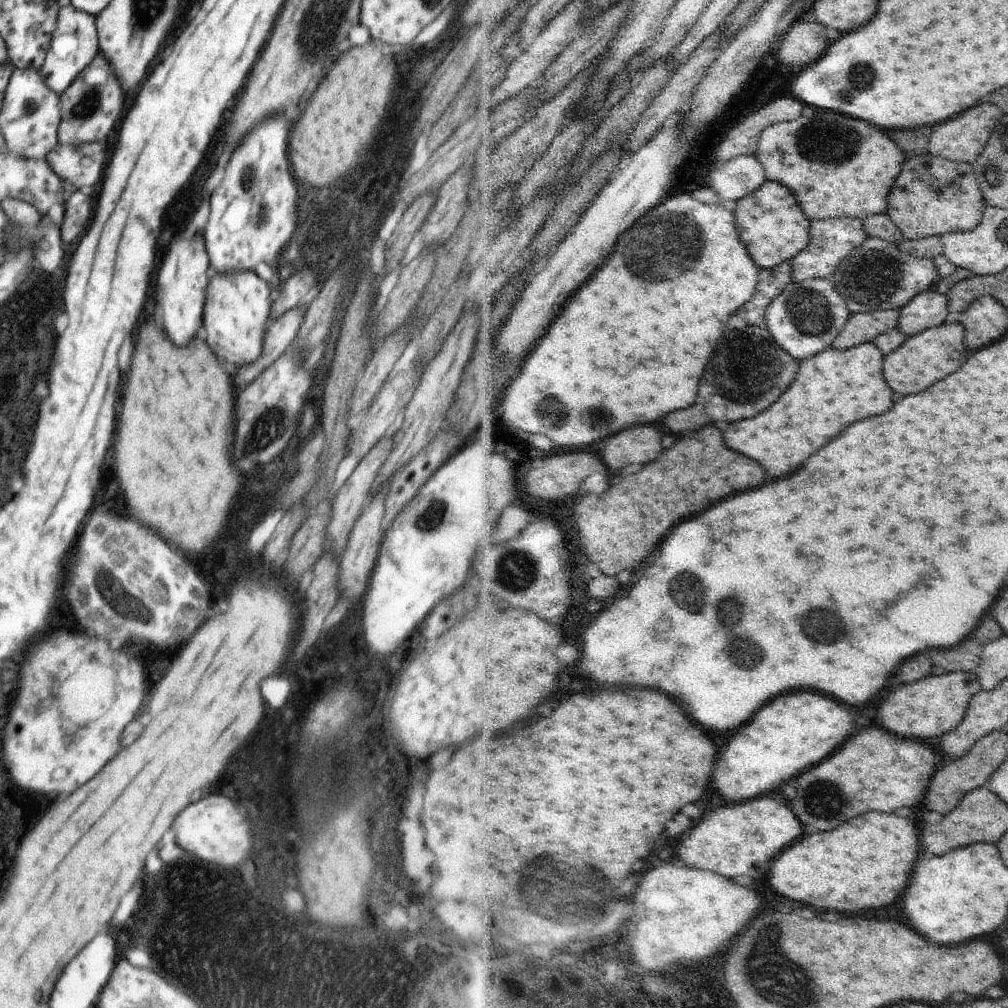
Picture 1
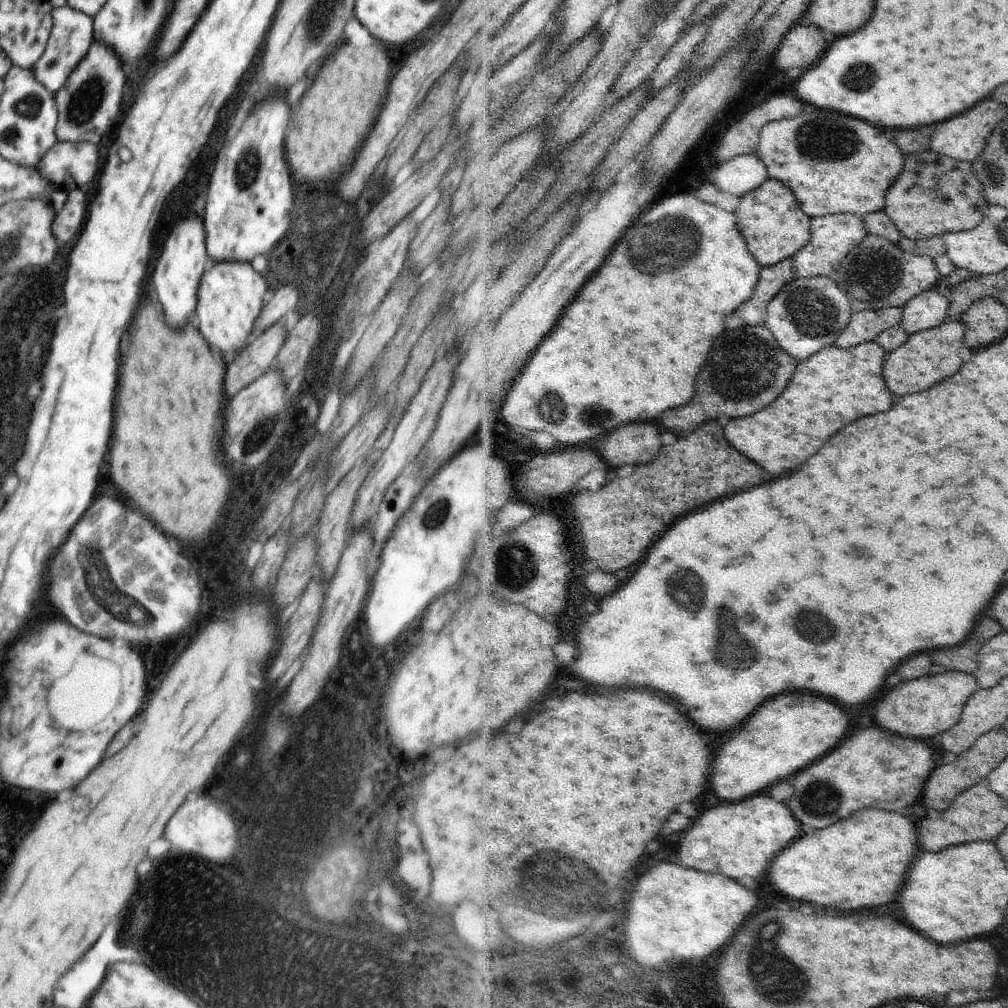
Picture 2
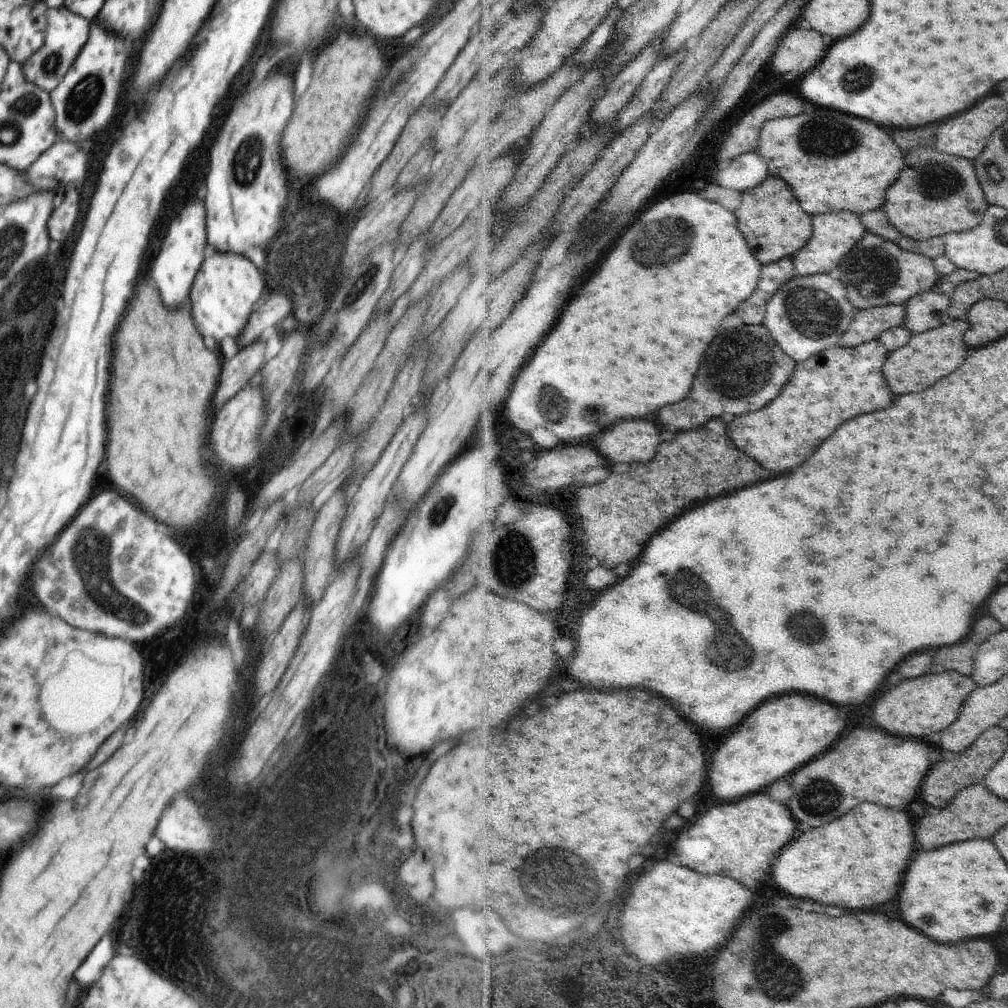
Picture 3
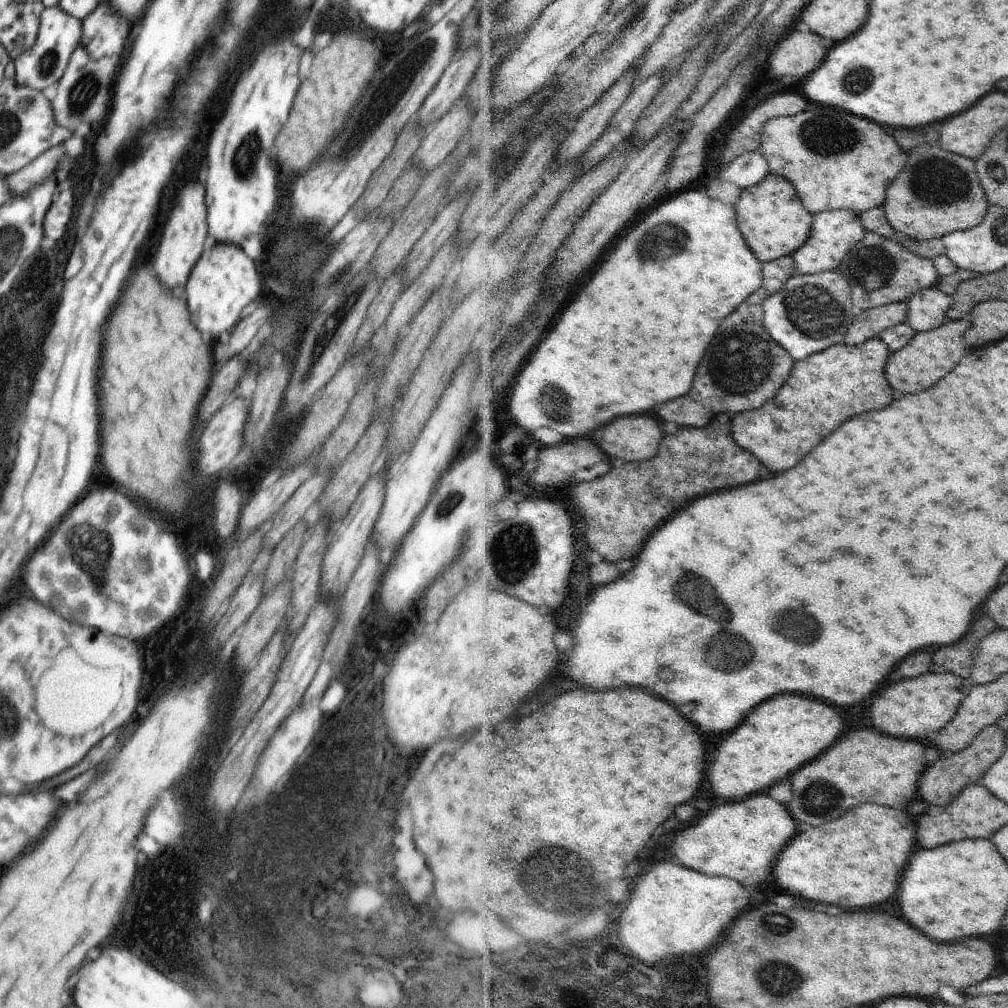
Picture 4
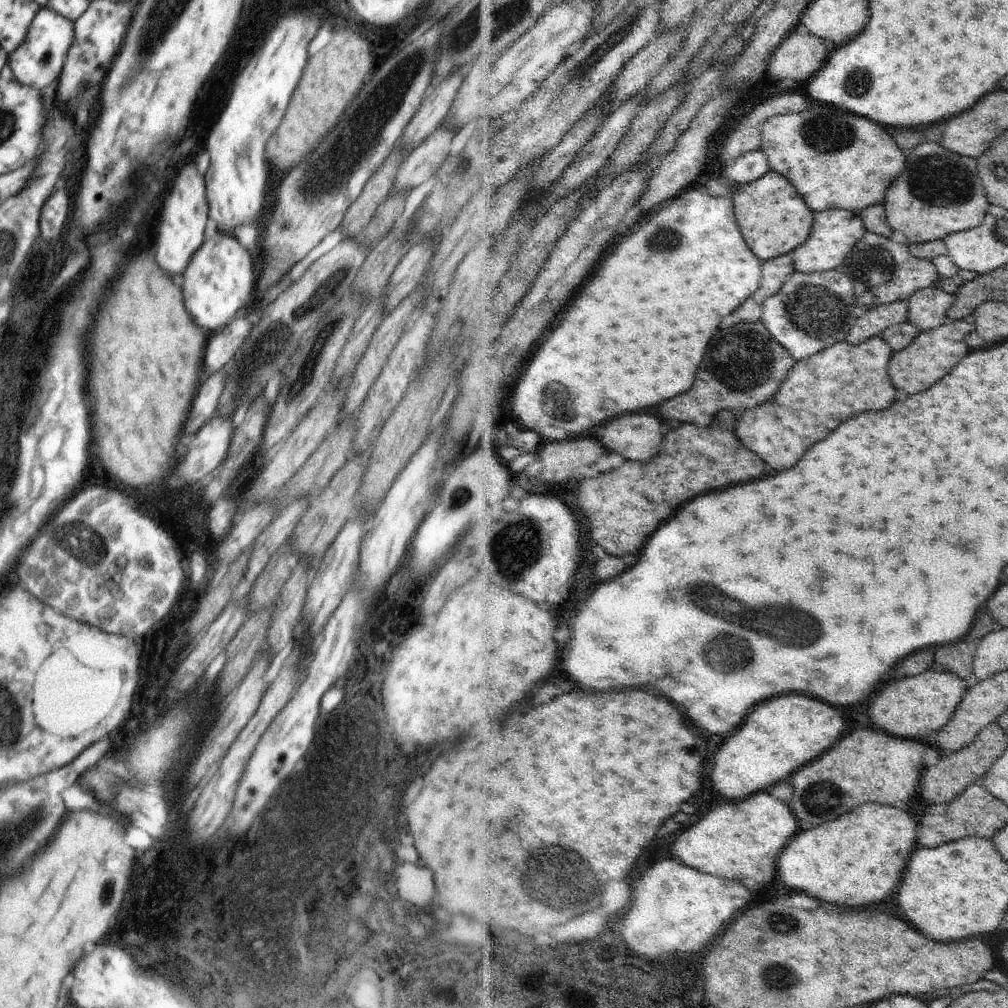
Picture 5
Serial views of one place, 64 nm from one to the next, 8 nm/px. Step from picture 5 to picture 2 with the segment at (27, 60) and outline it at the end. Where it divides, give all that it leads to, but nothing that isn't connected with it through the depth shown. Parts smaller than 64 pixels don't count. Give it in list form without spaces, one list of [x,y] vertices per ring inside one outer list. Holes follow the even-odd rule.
[[[67,4],[62,7],[52,8],[52,30],[40,60],[30,68],[32,76],[44,85],[48,92],[56,93],[64,84],[72,70],[84,60],[90,50],[90,44],[95,40],[94,19],[82,12],[72,10]]]

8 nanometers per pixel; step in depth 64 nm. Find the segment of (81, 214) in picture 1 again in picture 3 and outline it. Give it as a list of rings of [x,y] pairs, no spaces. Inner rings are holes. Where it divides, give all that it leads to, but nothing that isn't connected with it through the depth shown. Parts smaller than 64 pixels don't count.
[[[68,190],[64,196],[64,202],[53,208],[52,216],[48,218],[48,232],[50,240],[58,246],[68,240],[72,230],[76,228],[76,222],[80,218],[80,194],[78,190]]]

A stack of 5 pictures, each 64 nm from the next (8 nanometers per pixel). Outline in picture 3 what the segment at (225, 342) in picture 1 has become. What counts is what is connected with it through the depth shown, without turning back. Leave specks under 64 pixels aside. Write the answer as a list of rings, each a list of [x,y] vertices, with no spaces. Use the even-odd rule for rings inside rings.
[[[208,248],[204,262],[192,282],[192,316],[198,332],[208,338],[208,346],[220,346],[224,338],[238,340],[240,332],[248,324],[248,318],[256,302],[267,292],[262,272],[247,257],[234,252],[216,252]]]

